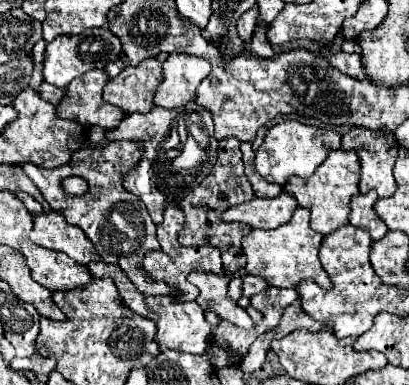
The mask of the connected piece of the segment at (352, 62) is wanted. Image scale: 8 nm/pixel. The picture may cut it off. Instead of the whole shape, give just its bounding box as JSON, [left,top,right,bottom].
[329,52,371,82]

